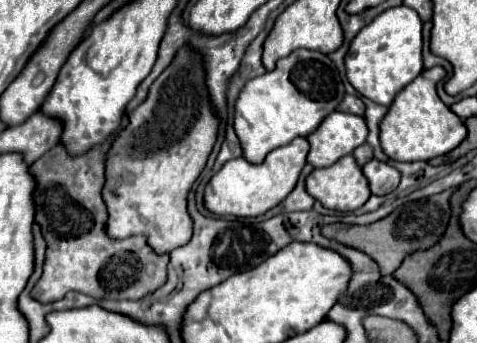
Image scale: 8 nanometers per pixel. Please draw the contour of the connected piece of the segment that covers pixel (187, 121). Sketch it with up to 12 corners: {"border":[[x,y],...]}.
{"border":[[185,44],[107,154],[111,236],[191,240],[219,130]]}

